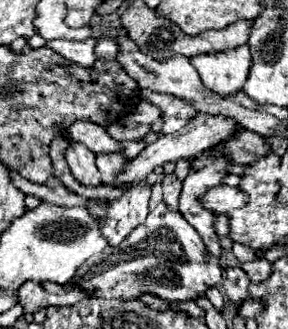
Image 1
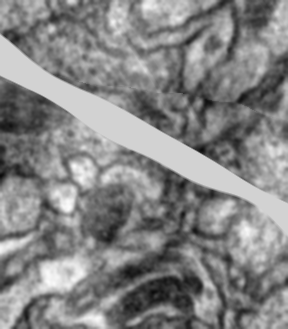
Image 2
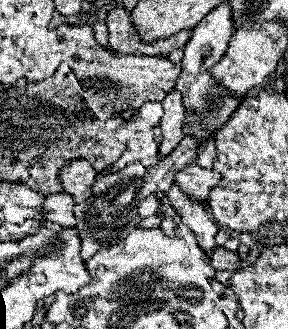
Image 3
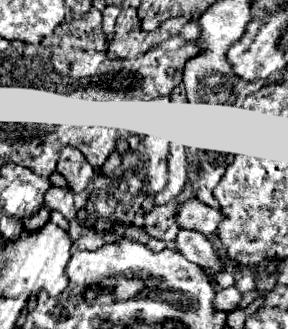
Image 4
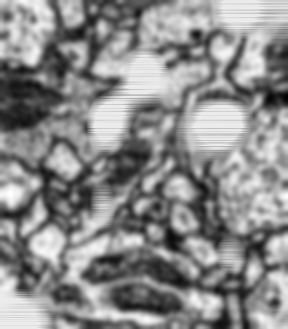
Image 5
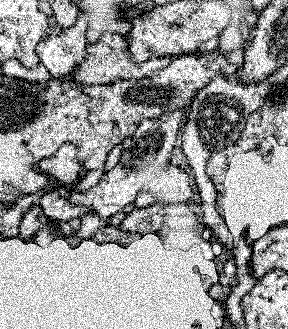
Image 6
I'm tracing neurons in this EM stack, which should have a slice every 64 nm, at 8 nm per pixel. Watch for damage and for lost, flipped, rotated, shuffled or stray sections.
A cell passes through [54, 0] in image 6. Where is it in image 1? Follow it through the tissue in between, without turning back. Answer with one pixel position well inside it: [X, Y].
[81, 5]

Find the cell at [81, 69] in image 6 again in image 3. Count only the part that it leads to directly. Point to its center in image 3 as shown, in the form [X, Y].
[122, 39]

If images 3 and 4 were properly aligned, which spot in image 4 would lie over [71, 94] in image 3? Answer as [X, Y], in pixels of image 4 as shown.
[69, 59]

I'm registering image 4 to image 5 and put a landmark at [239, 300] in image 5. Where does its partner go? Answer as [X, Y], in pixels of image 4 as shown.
[243, 325]

